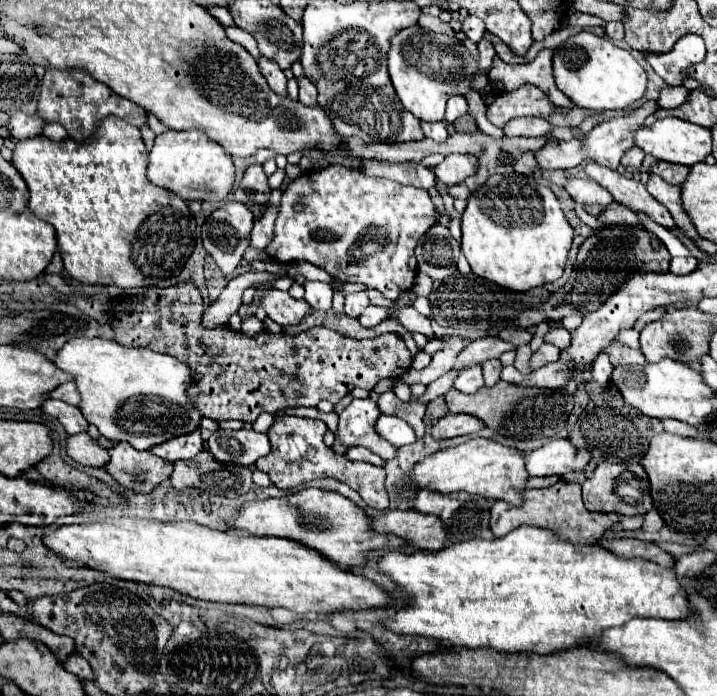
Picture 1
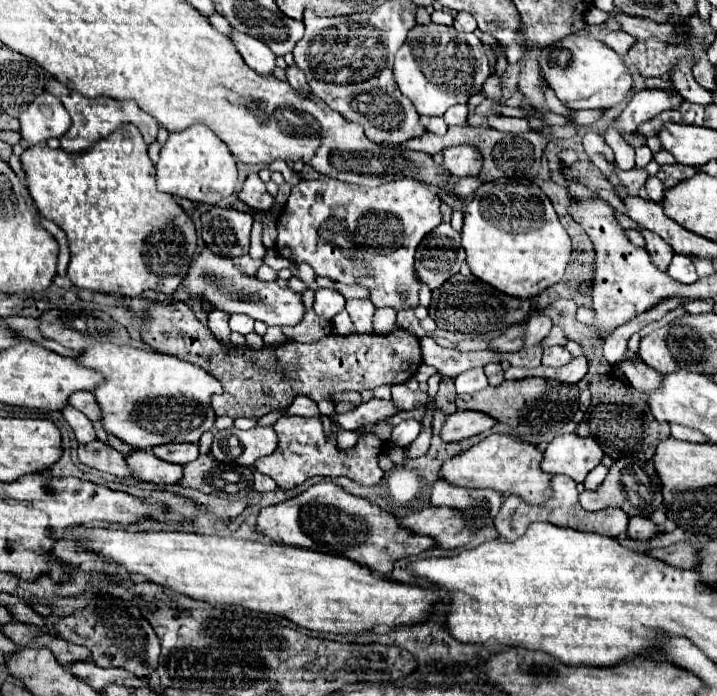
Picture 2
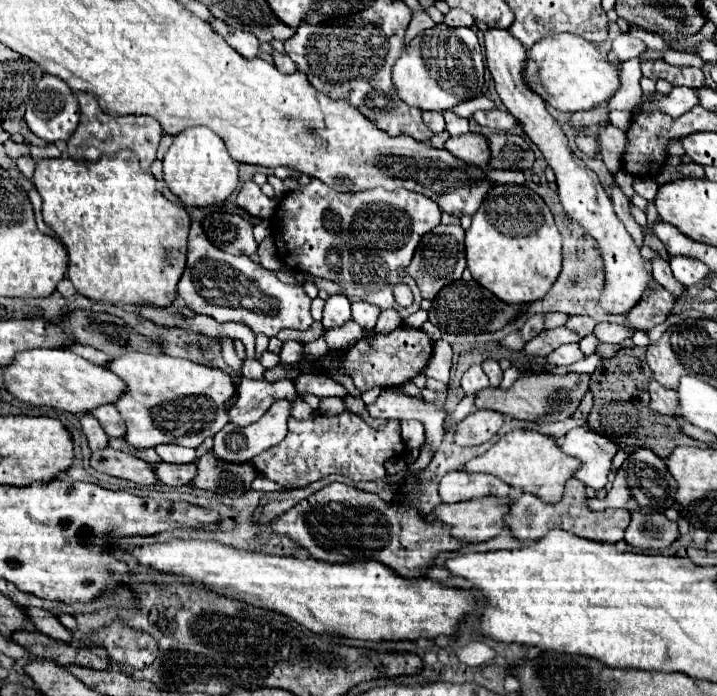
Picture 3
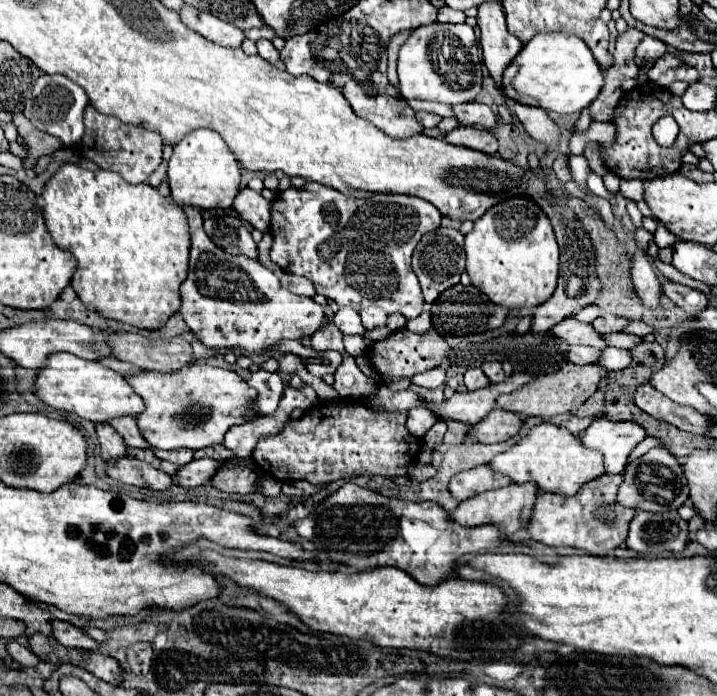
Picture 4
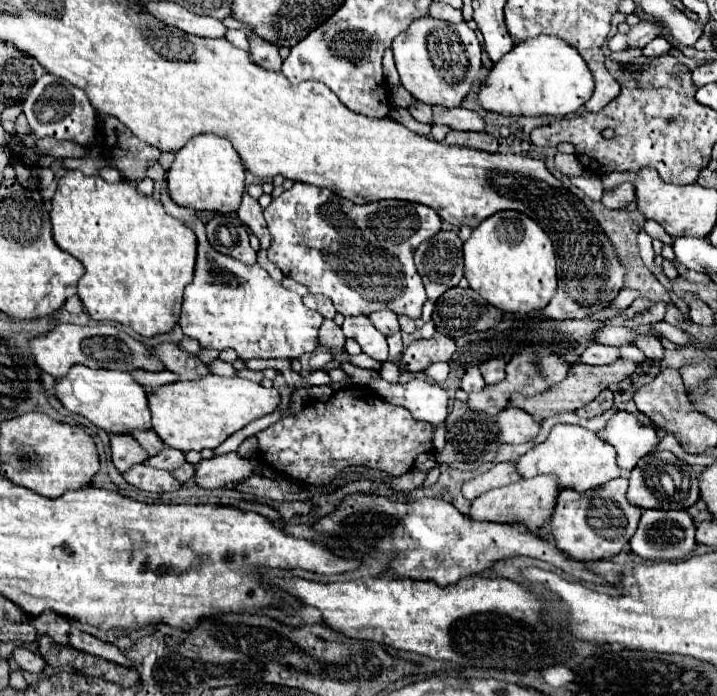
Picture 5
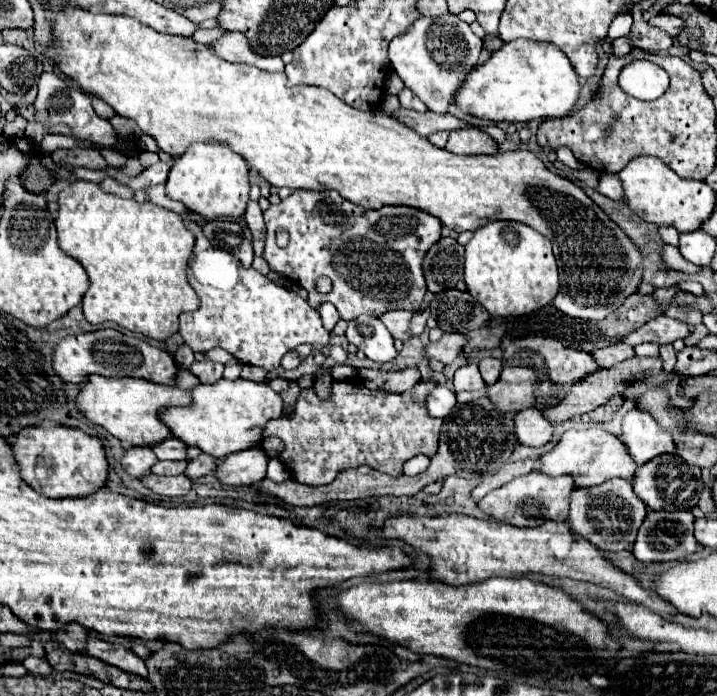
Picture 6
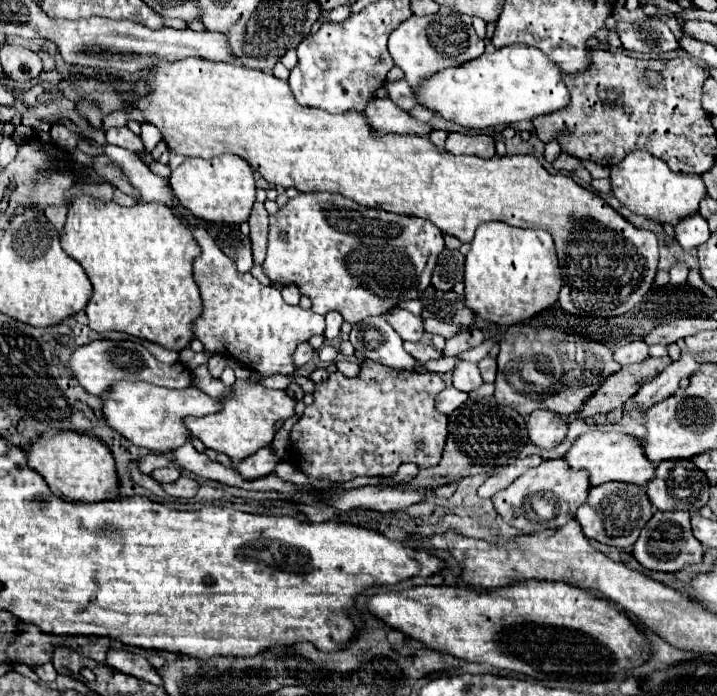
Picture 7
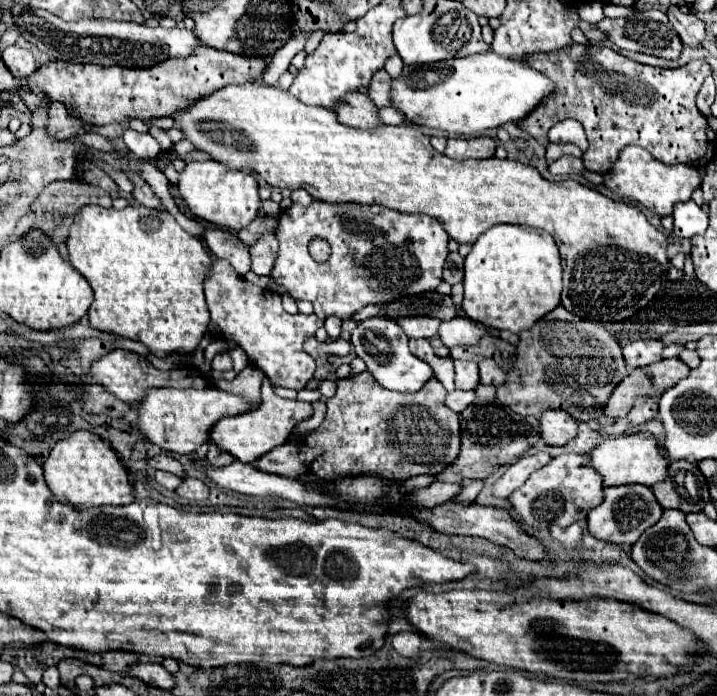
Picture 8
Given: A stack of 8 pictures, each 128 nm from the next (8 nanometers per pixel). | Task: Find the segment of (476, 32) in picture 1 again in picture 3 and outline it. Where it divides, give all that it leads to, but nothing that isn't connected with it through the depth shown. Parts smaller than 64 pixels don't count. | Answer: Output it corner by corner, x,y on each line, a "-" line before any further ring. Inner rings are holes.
448,10
448,14
444,14
444,24
446,26
474,26
474,18
464,10

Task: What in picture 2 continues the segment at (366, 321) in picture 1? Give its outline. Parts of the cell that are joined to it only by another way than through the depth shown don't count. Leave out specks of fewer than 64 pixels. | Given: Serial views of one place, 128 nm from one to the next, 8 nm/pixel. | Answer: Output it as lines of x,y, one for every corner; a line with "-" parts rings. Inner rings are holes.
378,308
374,312
374,330
378,334
386,334
396,324
396,310
392,308

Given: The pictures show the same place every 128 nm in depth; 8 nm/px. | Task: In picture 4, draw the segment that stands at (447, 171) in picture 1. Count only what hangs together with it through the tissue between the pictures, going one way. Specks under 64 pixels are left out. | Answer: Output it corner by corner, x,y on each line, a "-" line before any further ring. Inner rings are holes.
472,126
454,128
452,132
448,132
444,136
444,140
450,142
450,144
456,144
456,146
466,146
466,148
480,150
484,154
496,154
496,150
498,150
498,142
490,132
478,130
478,128
472,128

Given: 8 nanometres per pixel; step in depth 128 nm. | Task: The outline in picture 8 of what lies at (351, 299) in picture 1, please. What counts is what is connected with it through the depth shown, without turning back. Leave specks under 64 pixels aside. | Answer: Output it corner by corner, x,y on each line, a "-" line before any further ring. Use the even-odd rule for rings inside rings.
414,316
414,318
400,318
398,324
410,338
434,338
438,334
440,320
428,316

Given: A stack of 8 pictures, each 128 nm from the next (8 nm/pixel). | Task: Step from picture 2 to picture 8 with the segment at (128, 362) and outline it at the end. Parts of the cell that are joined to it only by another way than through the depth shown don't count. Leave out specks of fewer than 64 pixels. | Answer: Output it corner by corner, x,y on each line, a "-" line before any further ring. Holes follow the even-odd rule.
235,347
234,349
231,349
230,355
232,356
233,370
235,372
240,372
249,363
245,352
240,347
-
264,380
262,384
262,396
264,396
264,402
256,410
240,414
240,416
232,416
232,418
222,418
210,432
212,442
216,442
224,452
232,454
236,460
244,464
252,464
262,454
270,452
276,446
282,446
288,440
294,426
312,416
312,404
276,396
268,380

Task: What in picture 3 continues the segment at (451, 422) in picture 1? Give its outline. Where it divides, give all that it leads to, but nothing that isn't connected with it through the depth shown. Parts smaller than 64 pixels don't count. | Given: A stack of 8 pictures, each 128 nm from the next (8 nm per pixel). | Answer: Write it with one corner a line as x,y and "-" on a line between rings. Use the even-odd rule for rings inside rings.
478,410
456,426
456,442
460,446
480,446
496,436
506,416
494,410

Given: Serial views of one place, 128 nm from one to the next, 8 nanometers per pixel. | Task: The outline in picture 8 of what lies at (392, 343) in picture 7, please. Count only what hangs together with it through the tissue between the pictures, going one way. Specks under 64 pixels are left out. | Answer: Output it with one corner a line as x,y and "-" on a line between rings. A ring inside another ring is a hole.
368,318
364,322
358,322
356,330
352,332
352,346
358,358
364,360
368,372
380,384
382,388
396,390
396,392
418,392
430,378
434,378
434,370
428,362
418,360
408,350
408,336
404,330
394,322
386,318

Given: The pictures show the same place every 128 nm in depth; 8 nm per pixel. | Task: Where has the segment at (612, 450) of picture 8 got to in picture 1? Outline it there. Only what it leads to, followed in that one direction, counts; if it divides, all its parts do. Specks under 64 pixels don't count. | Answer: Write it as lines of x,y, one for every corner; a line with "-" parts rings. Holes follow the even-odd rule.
474,438
460,446
436,452
428,460
414,466
412,476
408,478
418,488
432,488
442,494
450,492
468,492
478,494
490,500
504,500
508,504
522,504
522,492
528,482
528,472
524,468
524,454
512,446
504,446
496,440

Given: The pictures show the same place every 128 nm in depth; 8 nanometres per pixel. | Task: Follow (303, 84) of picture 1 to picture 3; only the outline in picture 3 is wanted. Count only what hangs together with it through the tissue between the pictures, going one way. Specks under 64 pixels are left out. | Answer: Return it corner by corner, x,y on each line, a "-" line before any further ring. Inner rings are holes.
272,52
272,58
274,58
274,64
276,64
276,68
278,68
280,72
288,72
288,74
296,72
296,66
294,66
294,62
292,62
292,60
290,60
286,54

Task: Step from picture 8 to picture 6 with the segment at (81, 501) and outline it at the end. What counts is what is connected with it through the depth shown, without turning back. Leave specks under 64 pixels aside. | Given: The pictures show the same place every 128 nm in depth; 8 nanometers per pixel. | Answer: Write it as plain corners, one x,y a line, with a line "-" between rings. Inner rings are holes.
44,424
22,428
12,444
20,464
22,478
38,492
50,498
84,498
100,488
108,478
108,462
104,444
96,436
88,436
78,428

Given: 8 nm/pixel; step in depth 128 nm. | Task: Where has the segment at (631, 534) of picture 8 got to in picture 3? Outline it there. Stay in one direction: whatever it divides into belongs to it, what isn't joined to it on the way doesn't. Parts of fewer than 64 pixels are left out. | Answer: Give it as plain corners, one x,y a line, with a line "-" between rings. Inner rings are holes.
574,478
568,480
566,494
556,504
548,504
532,494
522,494
520,498
516,498
512,502
510,514
506,516
506,526
512,530
512,534
518,540
524,540
524,542
536,542
536,540
540,540
540,536
546,536
548,530
552,530
552,528
572,532
574,536
580,536
586,540
596,540
596,542
606,542
606,544
620,542
624,538
624,530
630,524
630,512
628,510
614,510
614,508
594,512
588,508
586,500
588,500
586,484
580,484

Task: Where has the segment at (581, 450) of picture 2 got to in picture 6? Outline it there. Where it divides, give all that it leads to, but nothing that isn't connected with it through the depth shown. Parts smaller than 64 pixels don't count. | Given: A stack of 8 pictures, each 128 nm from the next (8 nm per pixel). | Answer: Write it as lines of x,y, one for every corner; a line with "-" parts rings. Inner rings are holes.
630,410
622,420
622,436
620,440
626,444
630,456
638,466
660,454
676,452
676,444
672,434
656,424
650,412

